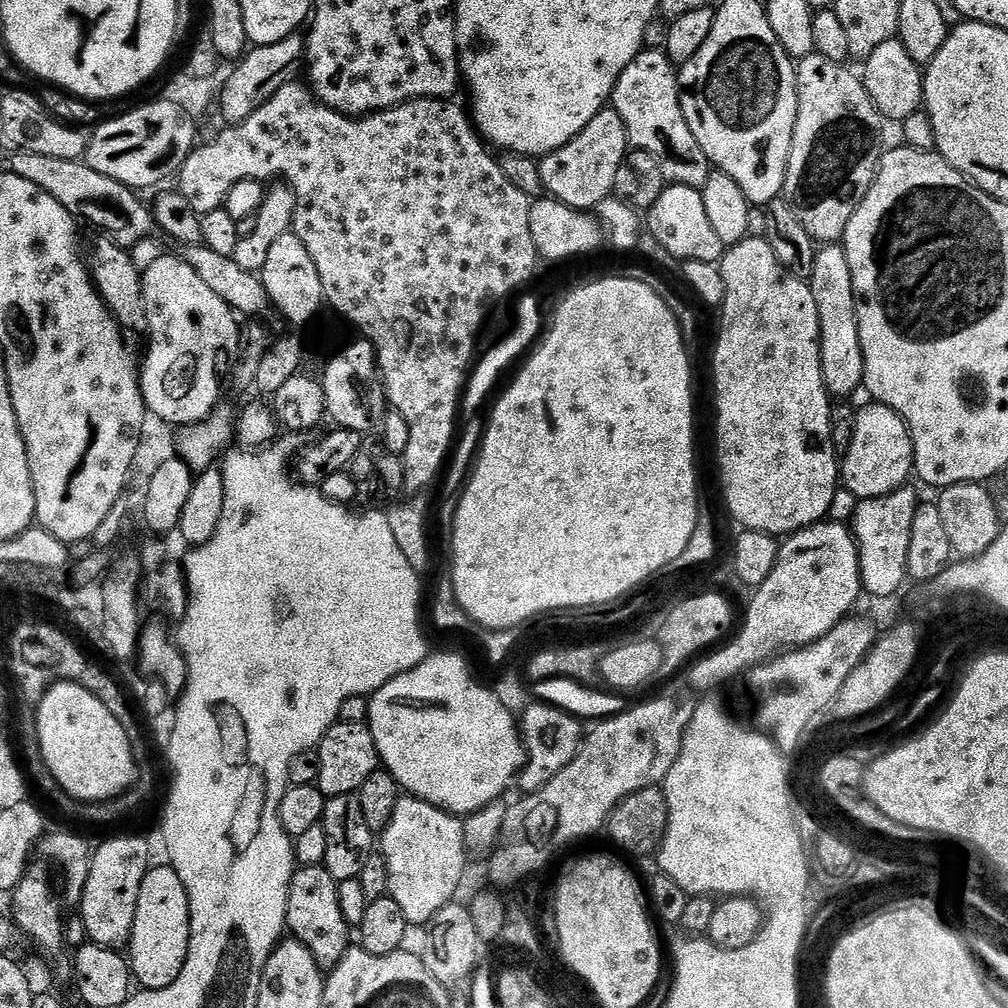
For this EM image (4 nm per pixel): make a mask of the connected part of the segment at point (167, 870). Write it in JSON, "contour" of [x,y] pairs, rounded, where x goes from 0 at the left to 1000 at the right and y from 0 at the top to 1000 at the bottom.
{"contour":[[[170,859],[148,860],[137,886],[136,906],[133,907],[129,947],[130,967],[143,982],[161,982],[181,966],[188,938],[188,899],[185,879]]]}

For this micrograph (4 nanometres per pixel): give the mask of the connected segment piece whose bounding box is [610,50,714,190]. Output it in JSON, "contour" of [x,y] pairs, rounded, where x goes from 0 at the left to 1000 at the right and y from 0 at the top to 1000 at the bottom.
{"contour":[[[636,50],[629,62],[617,69],[607,90],[605,103],[621,125],[624,144],[647,153],[663,183],[696,188],[708,168],[700,153],[696,153],[692,137],[688,137],[685,125],[681,125],[681,113],[677,113],[675,104],[675,87],[671,84],[672,74],[672,64],[659,50]]]}

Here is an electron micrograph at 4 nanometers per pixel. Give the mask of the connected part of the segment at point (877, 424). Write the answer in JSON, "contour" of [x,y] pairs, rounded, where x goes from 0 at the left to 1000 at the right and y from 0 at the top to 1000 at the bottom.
{"contour":[[[861,399],[857,406],[854,404],[849,410],[847,435],[843,435],[843,442],[835,450],[836,483],[841,483],[850,497],[862,496],[898,483],[906,468],[905,432],[901,430],[900,419],[878,401]]]}

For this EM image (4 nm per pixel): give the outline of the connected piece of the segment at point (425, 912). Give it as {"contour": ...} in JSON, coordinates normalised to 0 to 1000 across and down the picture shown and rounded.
{"contour":[[[401,788],[395,800],[391,800],[391,812],[381,820],[379,832],[385,864],[384,888],[395,895],[406,919],[428,917],[438,899],[453,892],[452,884],[460,873],[460,860],[466,857],[460,837],[460,813],[427,796]]]}

